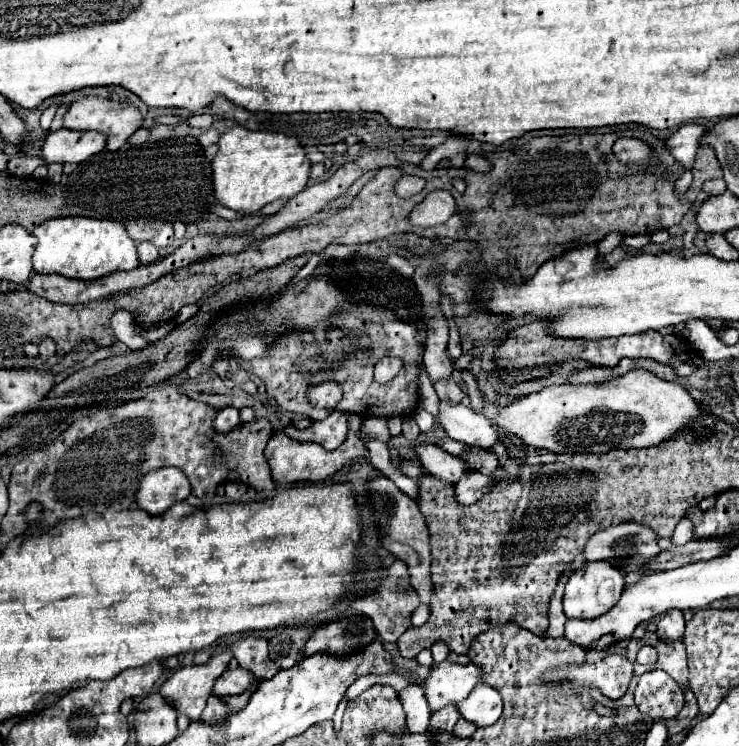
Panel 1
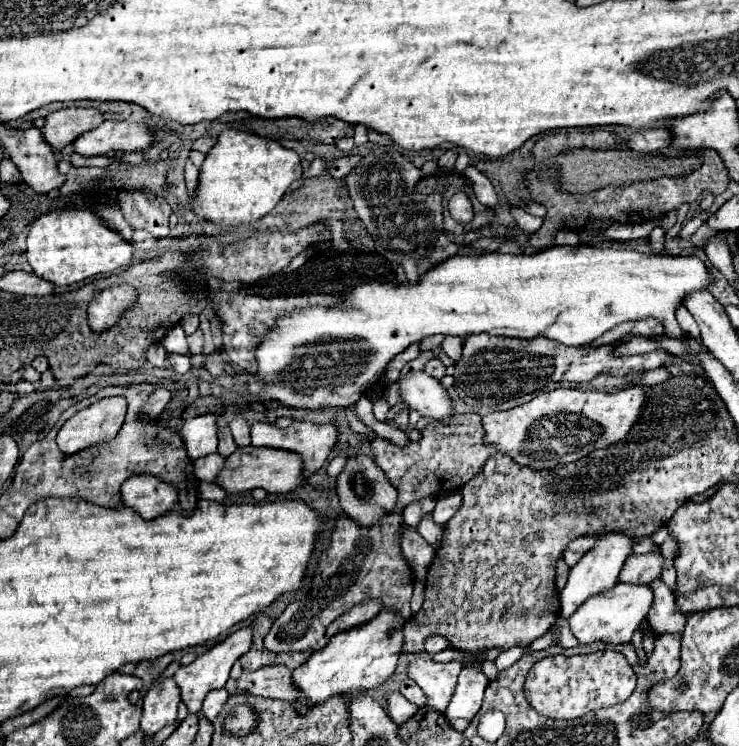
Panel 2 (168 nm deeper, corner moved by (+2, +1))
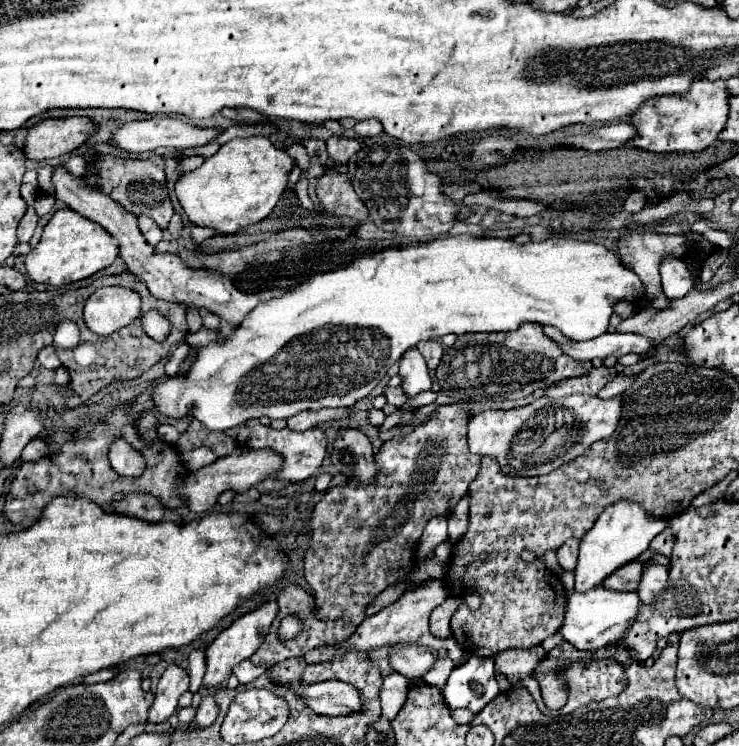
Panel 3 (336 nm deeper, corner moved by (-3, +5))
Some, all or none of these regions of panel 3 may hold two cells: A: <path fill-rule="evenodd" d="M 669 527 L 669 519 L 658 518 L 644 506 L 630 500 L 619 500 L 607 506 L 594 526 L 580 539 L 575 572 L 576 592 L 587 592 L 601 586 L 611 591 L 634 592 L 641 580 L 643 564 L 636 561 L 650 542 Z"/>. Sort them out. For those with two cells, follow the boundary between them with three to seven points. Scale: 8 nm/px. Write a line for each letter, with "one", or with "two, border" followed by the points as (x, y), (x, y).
A: two, border (635, 561), (632, 560), (625, 563), (612, 571), (601, 582), (602, 584)

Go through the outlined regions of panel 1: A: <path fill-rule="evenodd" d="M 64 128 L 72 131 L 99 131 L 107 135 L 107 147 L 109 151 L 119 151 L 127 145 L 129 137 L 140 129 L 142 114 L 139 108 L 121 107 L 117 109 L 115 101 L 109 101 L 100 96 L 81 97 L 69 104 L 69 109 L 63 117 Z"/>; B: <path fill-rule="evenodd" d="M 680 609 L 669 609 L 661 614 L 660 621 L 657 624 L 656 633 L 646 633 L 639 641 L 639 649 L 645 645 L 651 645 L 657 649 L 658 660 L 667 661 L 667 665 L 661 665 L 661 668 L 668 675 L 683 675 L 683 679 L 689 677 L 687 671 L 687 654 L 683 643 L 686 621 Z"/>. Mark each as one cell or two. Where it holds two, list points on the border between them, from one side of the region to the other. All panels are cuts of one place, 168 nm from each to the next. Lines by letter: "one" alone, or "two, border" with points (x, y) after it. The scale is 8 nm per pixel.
A: one
B: two, border (656, 633), (662, 640), (682, 639)

